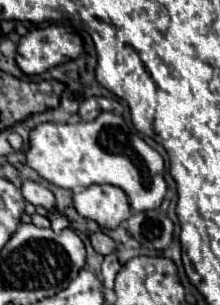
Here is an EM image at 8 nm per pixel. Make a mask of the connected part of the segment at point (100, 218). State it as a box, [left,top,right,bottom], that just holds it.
[73,185,131,229]

